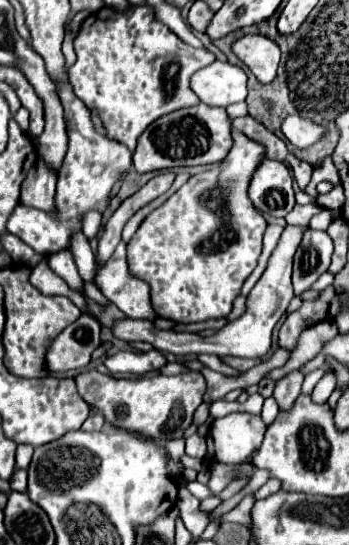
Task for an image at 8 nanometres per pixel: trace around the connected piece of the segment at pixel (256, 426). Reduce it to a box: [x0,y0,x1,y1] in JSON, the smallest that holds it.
[206,412,267,462]

